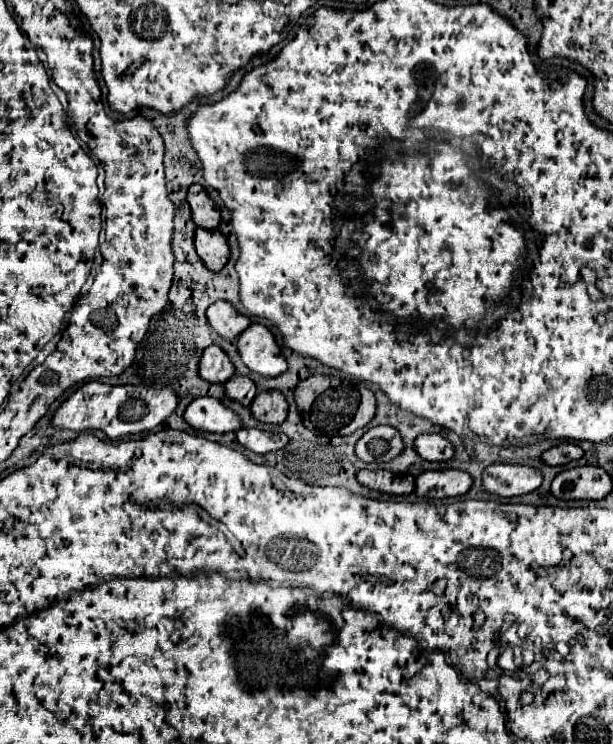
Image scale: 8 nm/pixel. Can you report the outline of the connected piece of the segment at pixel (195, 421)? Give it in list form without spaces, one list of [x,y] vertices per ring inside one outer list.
[[[201,396],[195,398],[187,410],[185,410],[185,420],[195,428],[203,432],[237,432],[243,428],[241,418],[225,406],[221,400],[213,396]]]

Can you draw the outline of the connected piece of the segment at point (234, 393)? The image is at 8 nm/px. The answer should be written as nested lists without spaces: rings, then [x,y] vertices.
[[[233,376],[225,382],[225,392],[229,398],[241,402],[243,406],[249,406],[257,396],[257,386],[247,376]]]

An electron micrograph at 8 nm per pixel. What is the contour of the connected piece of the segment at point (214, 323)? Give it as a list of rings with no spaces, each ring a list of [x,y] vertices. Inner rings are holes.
[[[223,300],[209,306],[207,320],[213,332],[223,336],[225,340],[235,340],[251,324],[249,316],[241,314],[231,302],[223,302]]]

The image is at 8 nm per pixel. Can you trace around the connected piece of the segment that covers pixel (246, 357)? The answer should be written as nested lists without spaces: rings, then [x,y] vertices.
[[[251,324],[239,336],[237,348],[241,360],[249,366],[251,372],[273,378],[287,370],[287,360],[281,354],[281,348],[275,342],[273,332],[263,324]]]

